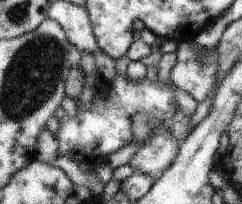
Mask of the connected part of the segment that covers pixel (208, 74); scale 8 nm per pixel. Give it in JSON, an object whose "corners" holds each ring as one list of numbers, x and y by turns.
{"corners":[[194,39,178,43,176,54,177,63,169,73,172,83,187,91,197,103,205,101,205,97,216,91,213,89,219,59,216,47,206,49,200,40]]}

